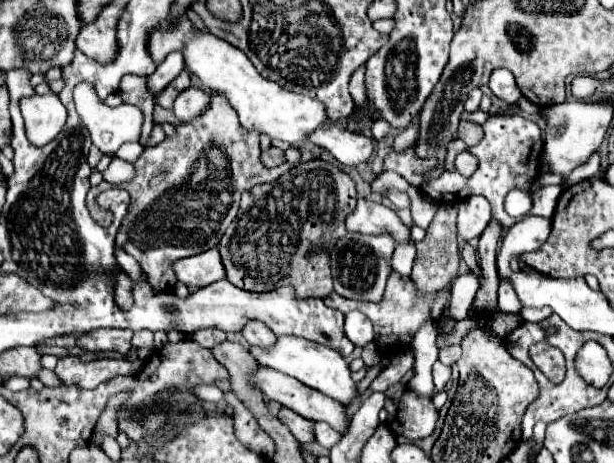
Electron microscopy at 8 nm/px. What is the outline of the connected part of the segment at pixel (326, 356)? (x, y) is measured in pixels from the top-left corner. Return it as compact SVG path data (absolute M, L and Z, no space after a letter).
M280 335L276 337L276 343L268 349L264 347L250 347L252 357L260 363L260 365L268 365L280 373L286 373L298 381L302 381L304 385L322 391L324 395L340 401L340 403L350 403L350 399L354 399L356 393L356 383L350 379L350 367L344 361L342 355L338 355L334 349L308 341L304 337L296 337L296 335Z

